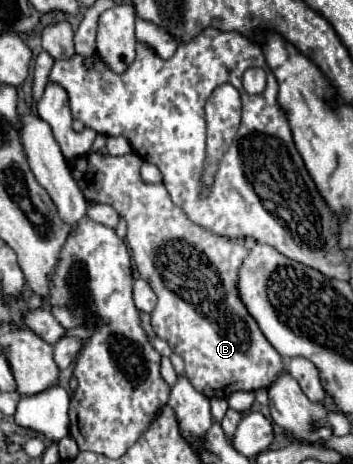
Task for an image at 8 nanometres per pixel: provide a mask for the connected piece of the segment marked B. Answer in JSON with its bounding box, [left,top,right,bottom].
[69,151,285,399]

